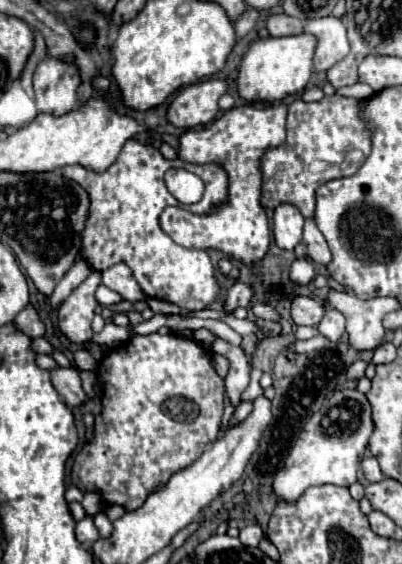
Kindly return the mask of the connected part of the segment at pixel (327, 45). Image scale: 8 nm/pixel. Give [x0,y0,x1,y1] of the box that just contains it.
[305,16,349,72]

